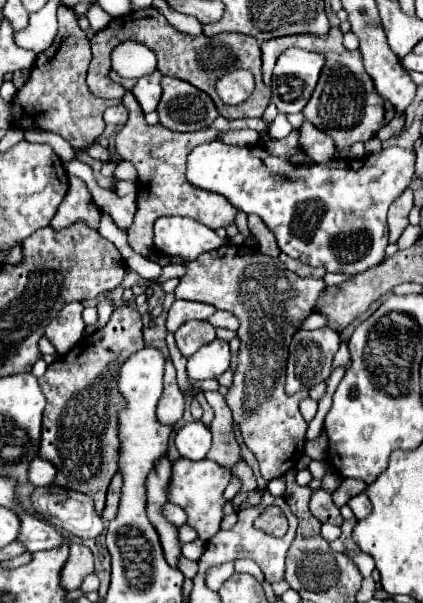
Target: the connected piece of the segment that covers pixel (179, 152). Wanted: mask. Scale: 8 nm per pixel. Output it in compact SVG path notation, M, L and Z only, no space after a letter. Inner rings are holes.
M126 91L122 97L122 103L130 111L128 123L118 131L116 135L116 153L120 159L130 161L138 169L138 211L134 217L134 223L128 231L128 241L130 247L144 257L152 255L153 245L153 226L156 217L162 215L182 215L182 217L192 217L200 223L204 223L210 229L226 227L234 223L236 207L226 201L226 197L212 193L212 191L202 191L198 187L192 187L186 179L186 157L188 153L206 141L214 141L218 131L214 127L202 129L198 133L174 133L168 131L162 125L148 125L144 121L144 111L138 105L136 97Z

